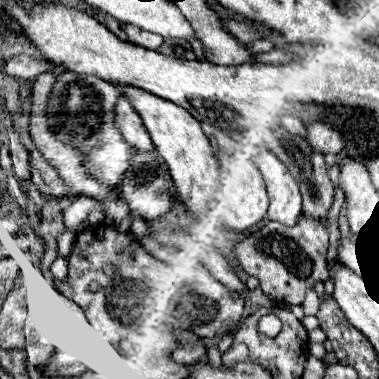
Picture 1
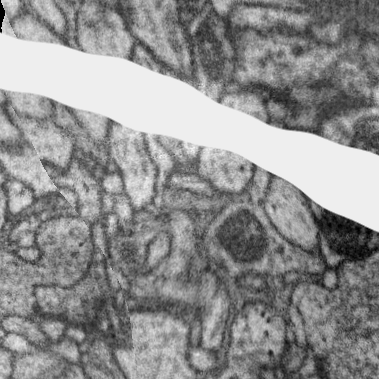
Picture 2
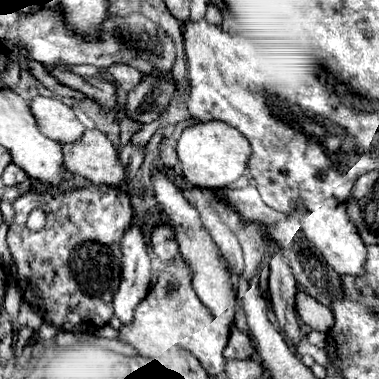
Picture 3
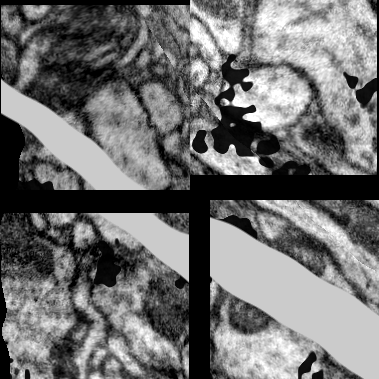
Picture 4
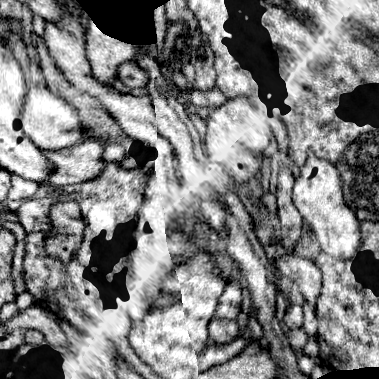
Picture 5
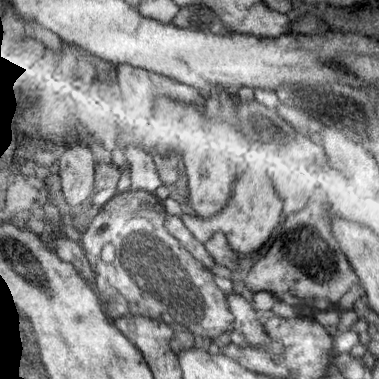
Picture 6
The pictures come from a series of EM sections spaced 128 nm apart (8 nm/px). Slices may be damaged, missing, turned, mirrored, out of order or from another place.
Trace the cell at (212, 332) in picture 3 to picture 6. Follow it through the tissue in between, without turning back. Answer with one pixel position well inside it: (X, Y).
(154, 340)

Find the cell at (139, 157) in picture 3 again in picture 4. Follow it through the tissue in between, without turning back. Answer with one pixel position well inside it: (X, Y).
(198, 71)

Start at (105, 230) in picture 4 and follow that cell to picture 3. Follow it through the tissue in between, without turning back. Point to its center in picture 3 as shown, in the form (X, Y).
(6, 112)

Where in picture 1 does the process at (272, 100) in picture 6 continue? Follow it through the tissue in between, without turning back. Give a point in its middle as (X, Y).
(292, 124)

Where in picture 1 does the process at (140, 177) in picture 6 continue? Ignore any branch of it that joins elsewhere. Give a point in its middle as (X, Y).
(81, 97)

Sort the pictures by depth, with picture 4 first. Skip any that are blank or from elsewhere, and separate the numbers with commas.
4, 3, 5, 2, 1, 6

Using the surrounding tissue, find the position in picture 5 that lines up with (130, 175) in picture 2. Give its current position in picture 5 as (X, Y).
(147, 179)

